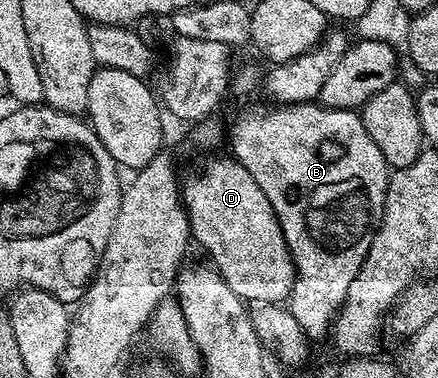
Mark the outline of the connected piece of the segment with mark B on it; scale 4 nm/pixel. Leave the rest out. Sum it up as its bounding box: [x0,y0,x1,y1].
[227,101,391,340]

